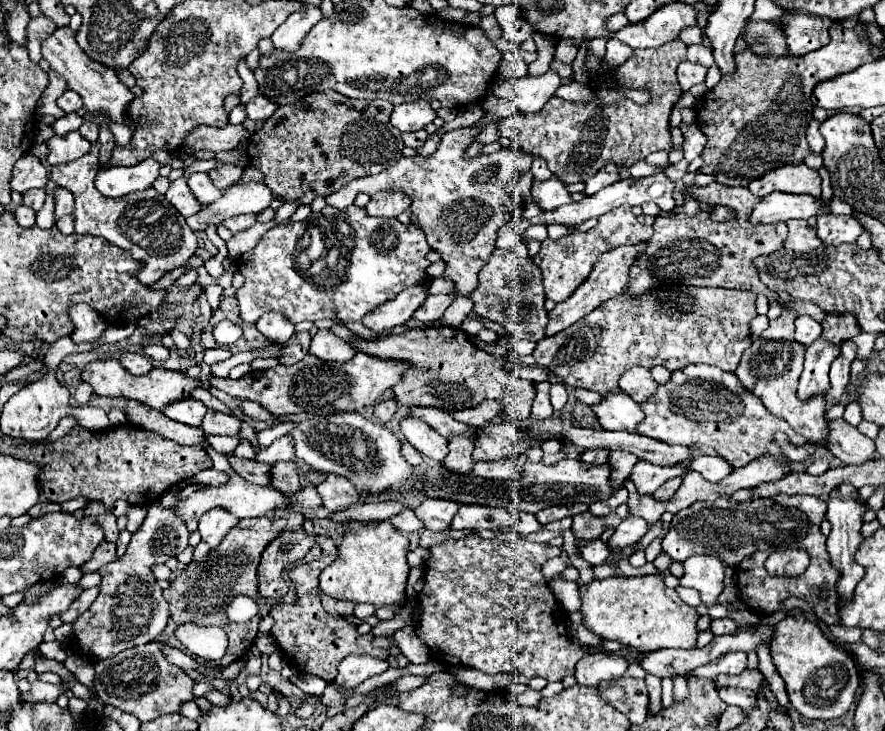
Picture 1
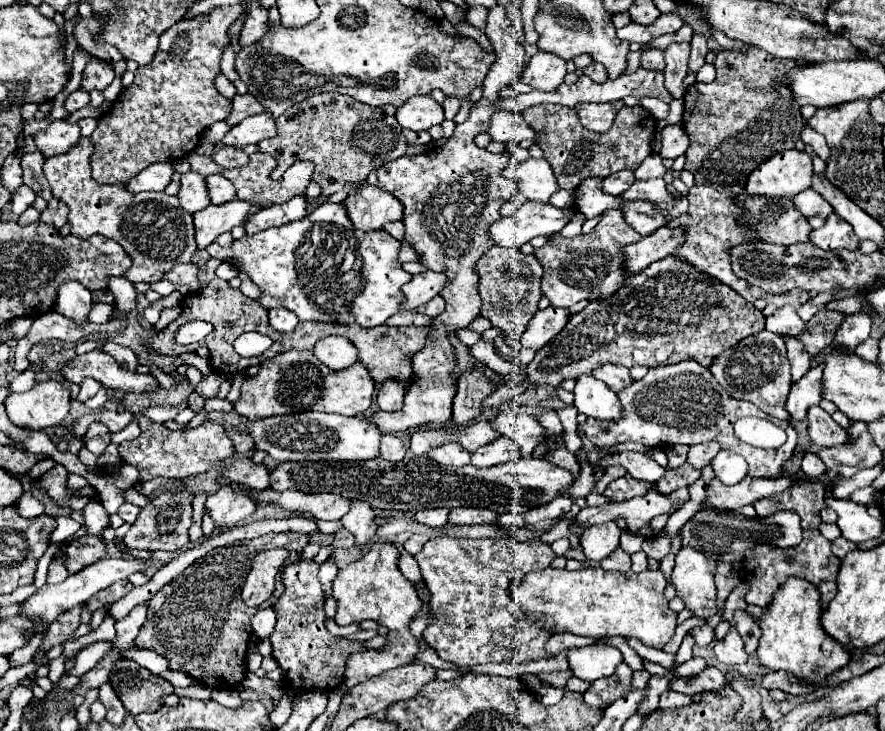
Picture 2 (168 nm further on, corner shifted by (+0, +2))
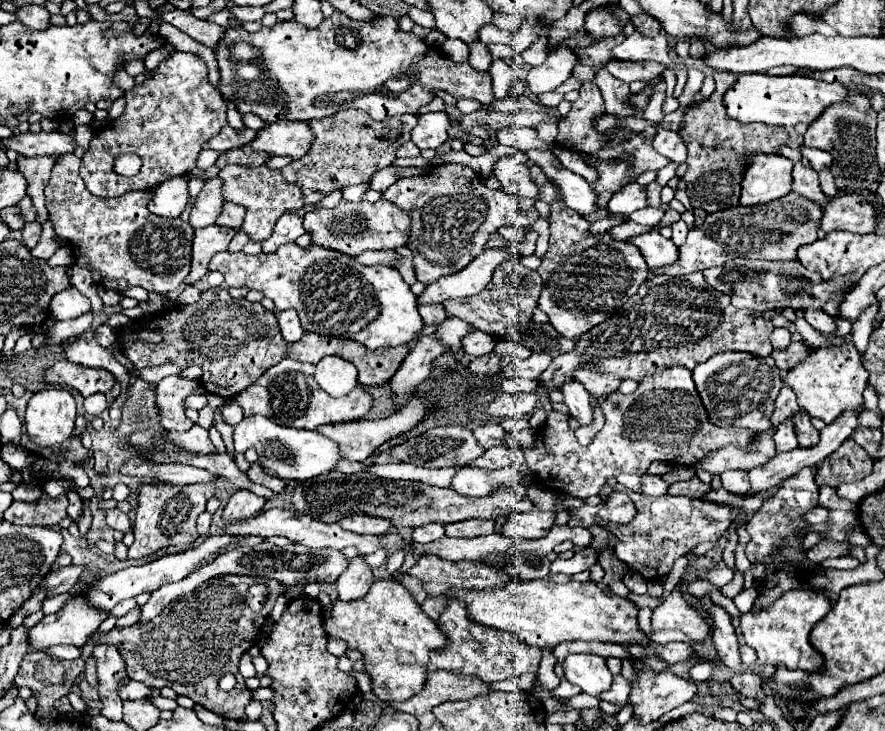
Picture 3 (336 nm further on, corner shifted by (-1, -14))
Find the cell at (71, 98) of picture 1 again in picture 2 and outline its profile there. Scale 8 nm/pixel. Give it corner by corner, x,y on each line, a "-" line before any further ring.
76,90
76,92
68,94
68,98
66,98
66,102
64,102
64,108
66,108
68,112
76,112
76,110
88,106
88,102
90,102
88,92
84,92
84,90

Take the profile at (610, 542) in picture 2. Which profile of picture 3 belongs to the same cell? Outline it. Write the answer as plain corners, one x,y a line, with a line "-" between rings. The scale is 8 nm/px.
583,548
583,550
575,550
573,558
569,560
563,560
563,558
557,558
553,564
551,564
551,574
577,574
577,572
583,572
583,570
589,570
591,564
597,562
597,552
593,548

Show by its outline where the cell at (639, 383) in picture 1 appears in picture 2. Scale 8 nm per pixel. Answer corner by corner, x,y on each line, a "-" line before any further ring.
604,364
600,368
594,370
594,378
606,382
610,388
614,388
616,392
620,392
622,388
626,388
626,384
634,382
634,378
630,376
628,368
622,366
614,366
614,364

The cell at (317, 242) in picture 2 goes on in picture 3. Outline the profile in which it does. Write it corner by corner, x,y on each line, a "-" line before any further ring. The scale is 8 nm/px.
283,244
275,254
249,256
245,252
217,252
209,270
225,276
227,286
249,286
271,298
277,310
293,308
299,312
301,326
335,338
361,342
369,350
383,346
411,344
423,330
417,312
417,296
403,282
399,272
389,266
361,266
353,258
321,246
299,248

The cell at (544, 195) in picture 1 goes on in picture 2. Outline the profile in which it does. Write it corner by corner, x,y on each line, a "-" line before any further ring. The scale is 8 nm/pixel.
512,158
502,174
518,184
520,192
528,200
536,200
542,204
548,204
552,194
560,190
556,176
544,158
528,158
526,162
518,162
516,158

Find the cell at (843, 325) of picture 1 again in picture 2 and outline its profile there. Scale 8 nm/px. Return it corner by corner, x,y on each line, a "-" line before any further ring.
822,308
812,316
812,320
806,322
806,332
798,338
804,342
810,356
820,354
824,348
828,348
836,336
836,328
840,328
840,322
844,320
844,312

